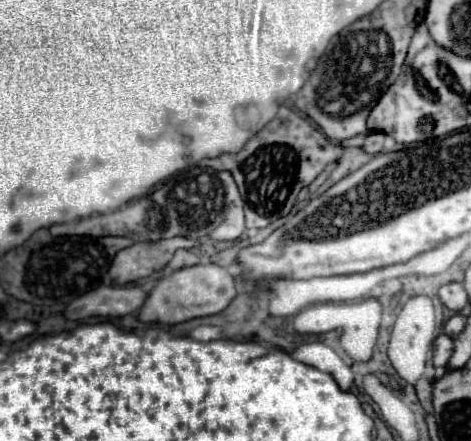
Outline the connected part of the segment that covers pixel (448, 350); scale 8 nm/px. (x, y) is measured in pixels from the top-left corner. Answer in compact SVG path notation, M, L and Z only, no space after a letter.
M441 333L433 343L433 365L435 365L437 373L441 373L441 369L447 367L451 355L453 355L453 339L449 335Z

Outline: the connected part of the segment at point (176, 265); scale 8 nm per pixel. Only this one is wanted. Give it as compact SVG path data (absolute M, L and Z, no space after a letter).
M179 249L179 251L173 255L169 267L171 267L173 271L177 271L177 269L181 269L181 267L189 267L189 265L197 265L197 263L199 263L199 257L197 257L193 251Z

